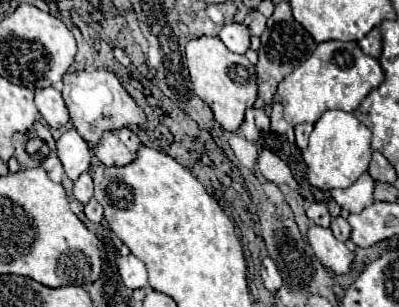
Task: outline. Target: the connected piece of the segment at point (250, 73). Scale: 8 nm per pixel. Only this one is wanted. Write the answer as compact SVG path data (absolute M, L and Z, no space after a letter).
M200 36L186 44L186 66L194 92L212 108L216 122L224 130L238 130L246 108L256 100L256 70L248 58L230 52L218 36Z

